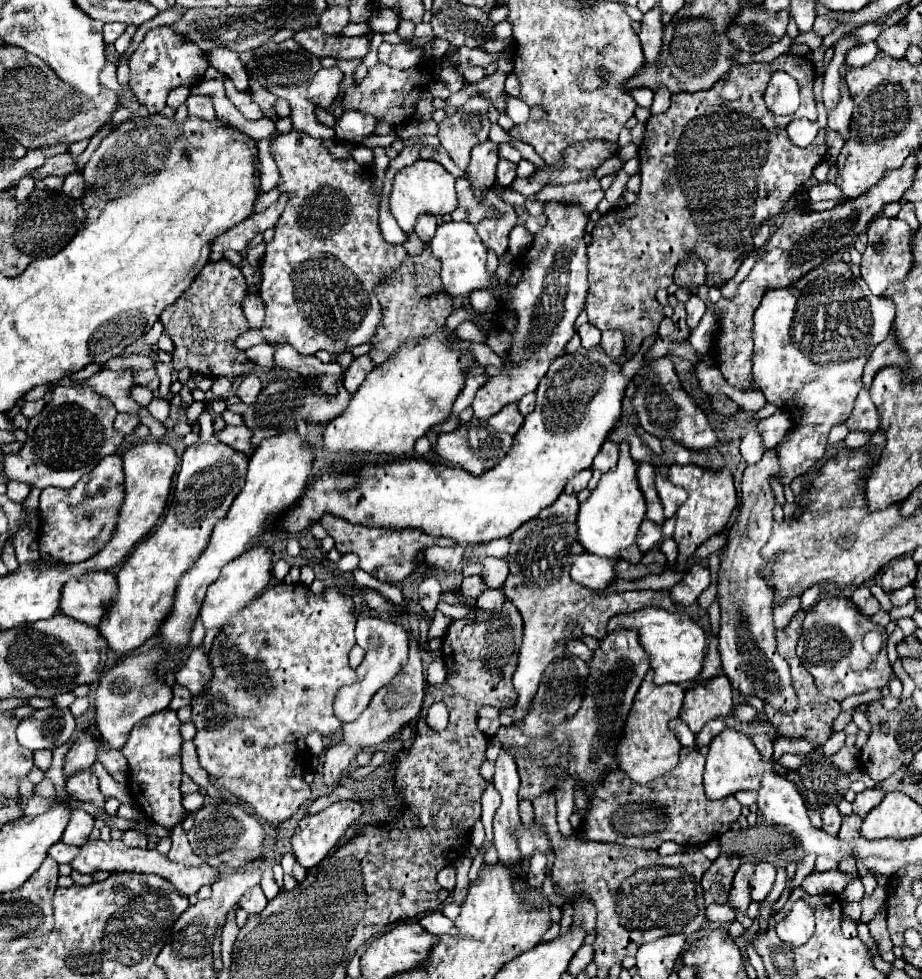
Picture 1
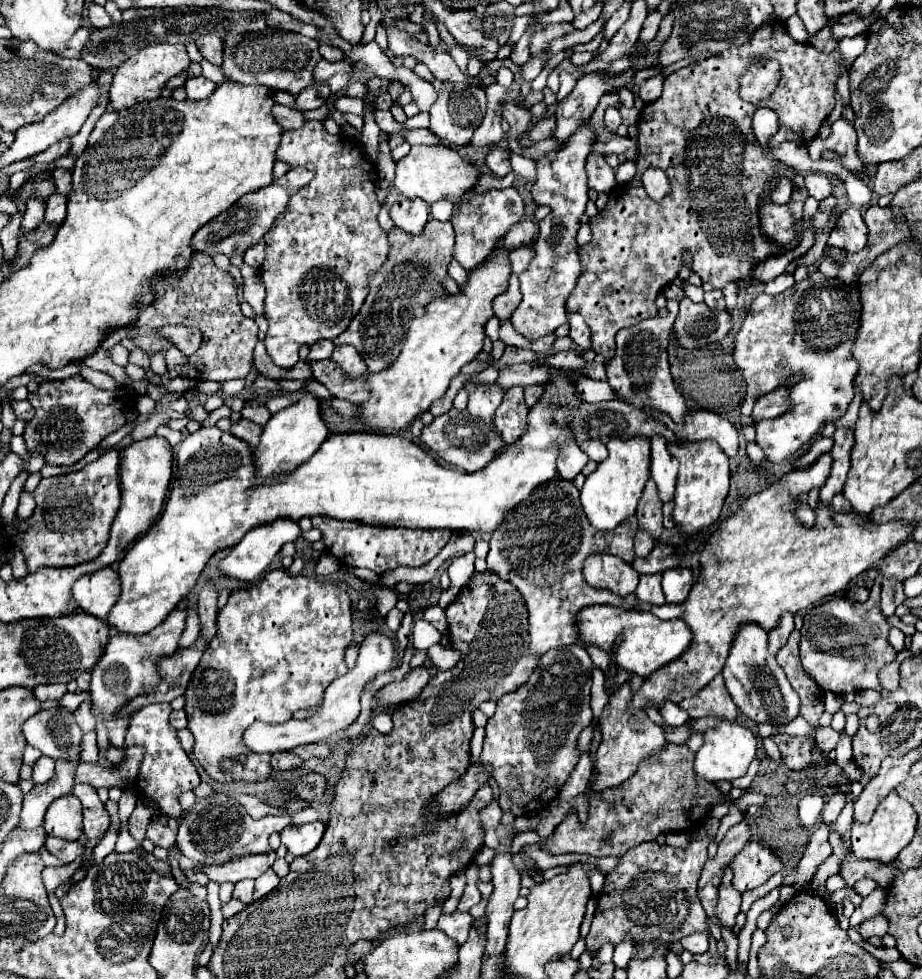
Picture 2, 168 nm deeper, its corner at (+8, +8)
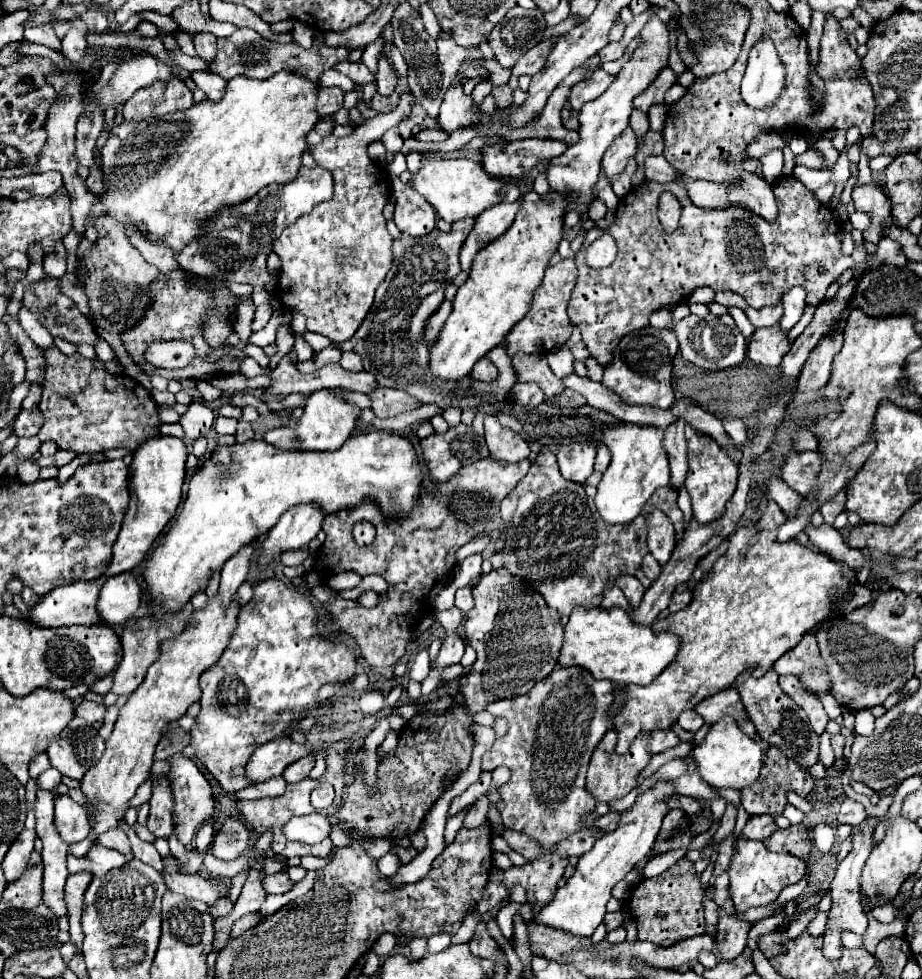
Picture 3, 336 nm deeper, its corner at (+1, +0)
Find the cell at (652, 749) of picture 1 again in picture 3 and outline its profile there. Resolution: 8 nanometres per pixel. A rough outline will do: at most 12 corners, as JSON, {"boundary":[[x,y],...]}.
{"boundary":[[608,729],[588,767],[588,793],[614,801],[632,791],[648,765],[648,735],[616,755]]}

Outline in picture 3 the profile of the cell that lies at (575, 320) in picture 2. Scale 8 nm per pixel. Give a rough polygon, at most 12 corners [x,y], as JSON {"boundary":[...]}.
{"boundary":[[574,327],[566,345],[574,359],[586,361],[590,357],[580,331]]}

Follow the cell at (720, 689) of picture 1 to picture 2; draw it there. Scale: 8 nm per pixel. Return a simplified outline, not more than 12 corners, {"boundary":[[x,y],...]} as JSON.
{"boundary":[[717,675],[679,707],[693,719],[723,715],[735,721],[737,707]]}

